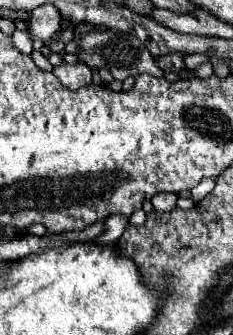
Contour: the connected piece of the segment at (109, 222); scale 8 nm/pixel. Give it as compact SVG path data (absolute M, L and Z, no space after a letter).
M110 214L104 220L104 232L94 242L101 245L116 243L120 238L120 234L124 234L124 230L128 225L128 218L124 214Z

